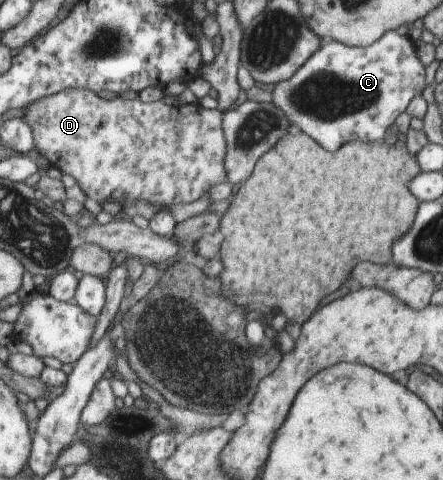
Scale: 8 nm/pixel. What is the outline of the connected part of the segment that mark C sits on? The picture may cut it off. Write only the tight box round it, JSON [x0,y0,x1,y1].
[272,30,426,153]

